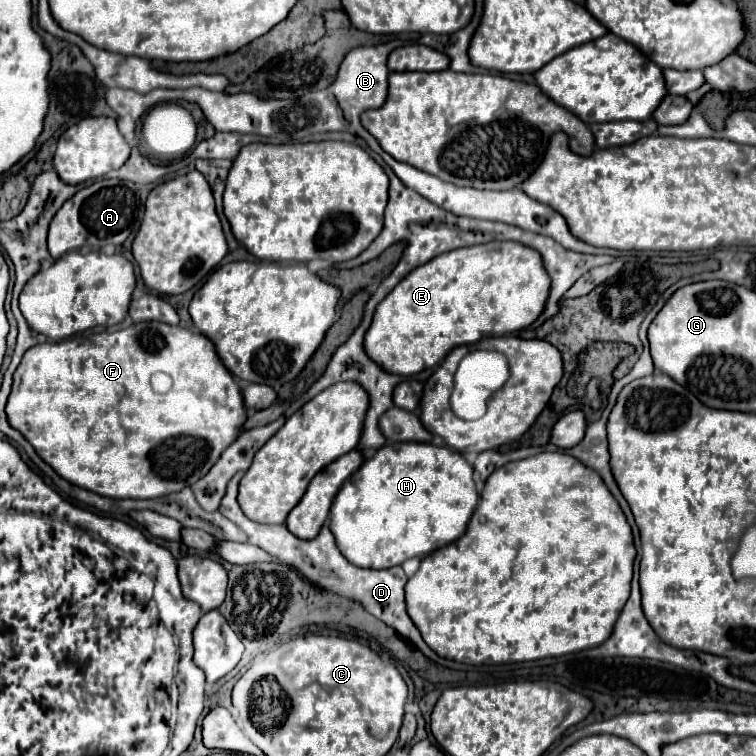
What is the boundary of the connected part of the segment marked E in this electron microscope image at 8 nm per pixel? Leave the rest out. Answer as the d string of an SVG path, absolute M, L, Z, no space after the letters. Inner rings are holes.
M495 241L443 253L413 269L377 305L365 337L367 355L383 371L401 377L433 369L459 345L531 325L543 311L549 285L539 253L521 243Z

